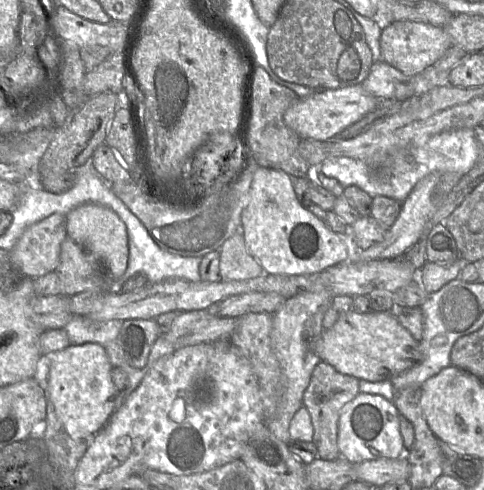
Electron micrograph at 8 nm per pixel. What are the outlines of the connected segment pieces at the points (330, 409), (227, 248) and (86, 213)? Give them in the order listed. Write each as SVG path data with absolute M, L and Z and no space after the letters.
M320 362L313 370L309 385L303 395L303 405L307 408L313 425L313 443L317 448L317 457L323 460L335 460L339 457L338 420L341 409L354 400L360 393L359 379L339 373L326 362Z
M235 233L228 238L220 253L220 276L224 281L242 281L261 276L261 265L248 252L244 236Z
M93 203L77 206L66 215L66 231L68 237L102 264L112 281L125 273L129 258L127 227L112 209Z

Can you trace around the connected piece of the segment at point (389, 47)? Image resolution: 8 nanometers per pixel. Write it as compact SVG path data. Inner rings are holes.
M396 21L382 29L380 37L381 58L407 76L416 75L434 63L452 46L443 26L415 21Z

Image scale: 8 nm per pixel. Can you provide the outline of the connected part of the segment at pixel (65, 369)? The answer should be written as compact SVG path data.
M97 343L70 344L47 356L50 370L46 386L46 407L47 401L50 401L64 429L73 439L91 442L118 408L118 392L111 378L113 366L105 347Z

